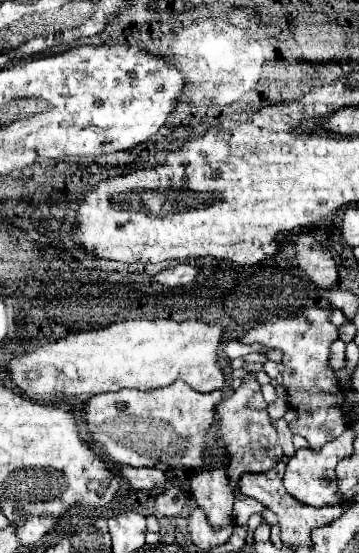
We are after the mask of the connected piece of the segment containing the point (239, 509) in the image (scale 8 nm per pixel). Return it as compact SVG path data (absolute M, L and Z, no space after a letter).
M244 496L242 498L236 498L236 502L234 502L234 522L238 526L246 526L248 518L252 514L258 514L260 510L264 510L264 508L260 508L260 504L256 500L244 498Z

